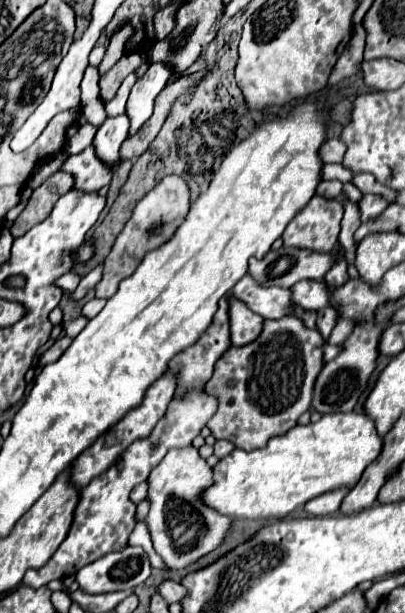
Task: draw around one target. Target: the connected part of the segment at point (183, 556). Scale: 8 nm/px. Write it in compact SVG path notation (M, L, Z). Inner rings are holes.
M194 446L168 450L164 460L160 460L150 472L148 482L148 498L152 506L146 522L150 526L154 550L164 558L168 568L186 568L222 544L224 534L230 528L230 518L200 502L200 492L212 484L212 468L200 458Z

